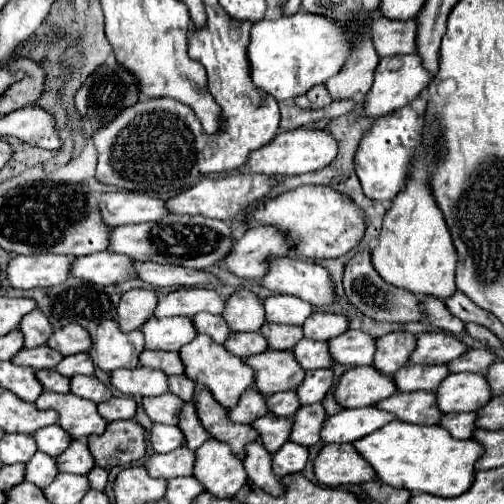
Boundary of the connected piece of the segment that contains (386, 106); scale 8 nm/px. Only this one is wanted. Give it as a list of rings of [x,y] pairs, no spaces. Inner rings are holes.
[[[415,54],[405,56],[393,56],[393,58],[381,58],[379,66],[375,68],[375,80],[371,90],[365,94],[363,102],[363,114],[369,118],[381,118],[385,114],[391,114],[403,106],[407,106],[411,100],[415,100],[423,88],[431,82],[431,74],[421,68],[421,62]]]

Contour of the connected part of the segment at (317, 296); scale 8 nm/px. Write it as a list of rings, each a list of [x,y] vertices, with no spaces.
[[[279,256],[269,262],[261,286],[277,294],[293,294],[313,306],[327,306],[335,300],[333,280],[327,270],[293,256]]]

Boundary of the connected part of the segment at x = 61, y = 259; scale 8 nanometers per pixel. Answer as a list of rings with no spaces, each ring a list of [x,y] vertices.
[[[55,254],[13,256],[7,264],[7,280],[13,288],[29,290],[37,286],[57,286],[67,280],[67,264],[71,258]]]

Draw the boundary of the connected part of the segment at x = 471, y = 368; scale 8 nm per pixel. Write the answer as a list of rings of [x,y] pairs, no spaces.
[[[473,348],[467,350],[463,356],[451,360],[451,372],[487,372],[487,368],[495,362],[495,352],[489,348]]]

